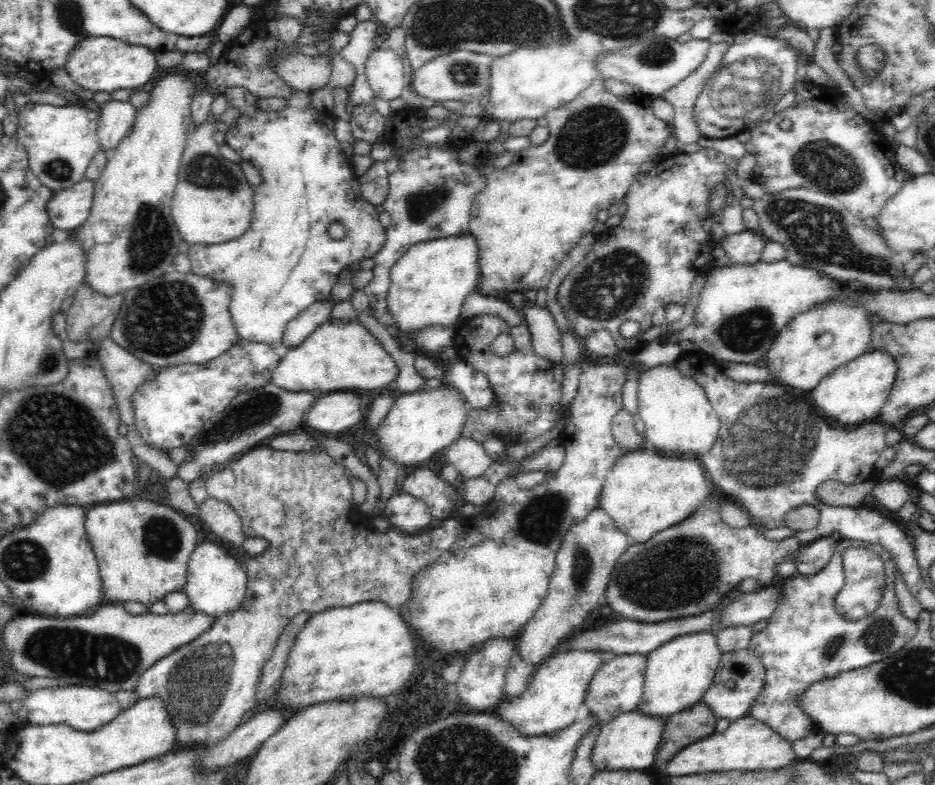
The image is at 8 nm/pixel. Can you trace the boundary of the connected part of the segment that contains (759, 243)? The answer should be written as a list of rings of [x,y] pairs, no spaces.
[[[746,229],[739,233],[727,234],[717,245],[722,246],[732,263],[752,264],[760,261],[762,248],[767,241],[758,230]]]

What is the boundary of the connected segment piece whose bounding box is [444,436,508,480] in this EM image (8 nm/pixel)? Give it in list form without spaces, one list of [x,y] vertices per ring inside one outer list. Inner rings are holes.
[[[461,436],[445,448],[444,457],[458,471],[460,480],[470,480],[482,476],[492,463],[503,461],[508,454],[505,450],[501,457],[492,459],[482,442]]]

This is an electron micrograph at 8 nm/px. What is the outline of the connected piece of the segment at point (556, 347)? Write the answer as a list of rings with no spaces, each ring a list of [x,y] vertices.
[[[535,303],[525,304],[521,313],[529,326],[535,353],[549,362],[562,363],[561,330],[555,323],[553,314],[547,307],[542,308]]]

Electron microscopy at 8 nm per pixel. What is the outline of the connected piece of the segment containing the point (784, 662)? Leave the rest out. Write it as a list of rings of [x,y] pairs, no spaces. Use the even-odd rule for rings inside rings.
[[[841,538],[834,547],[833,556],[825,568],[810,576],[795,574],[780,588],[781,599],[762,632],[752,634],[747,648],[764,663],[764,686],[749,710],[749,716],[766,723],[786,740],[804,738],[812,730],[821,730],[804,709],[798,705],[799,697],[810,684],[834,678],[840,672],[862,668],[884,660],[898,652],[918,632],[918,622],[904,617],[898,608],[895,594],[897,565],[881,544]],[[850,546],[862,547],[880,556],[885,567],[885,588],[882,600],[873,616],[858,621],[846,621],[835,607],[835,599],[846,582],[843,568],[844,550]]]

